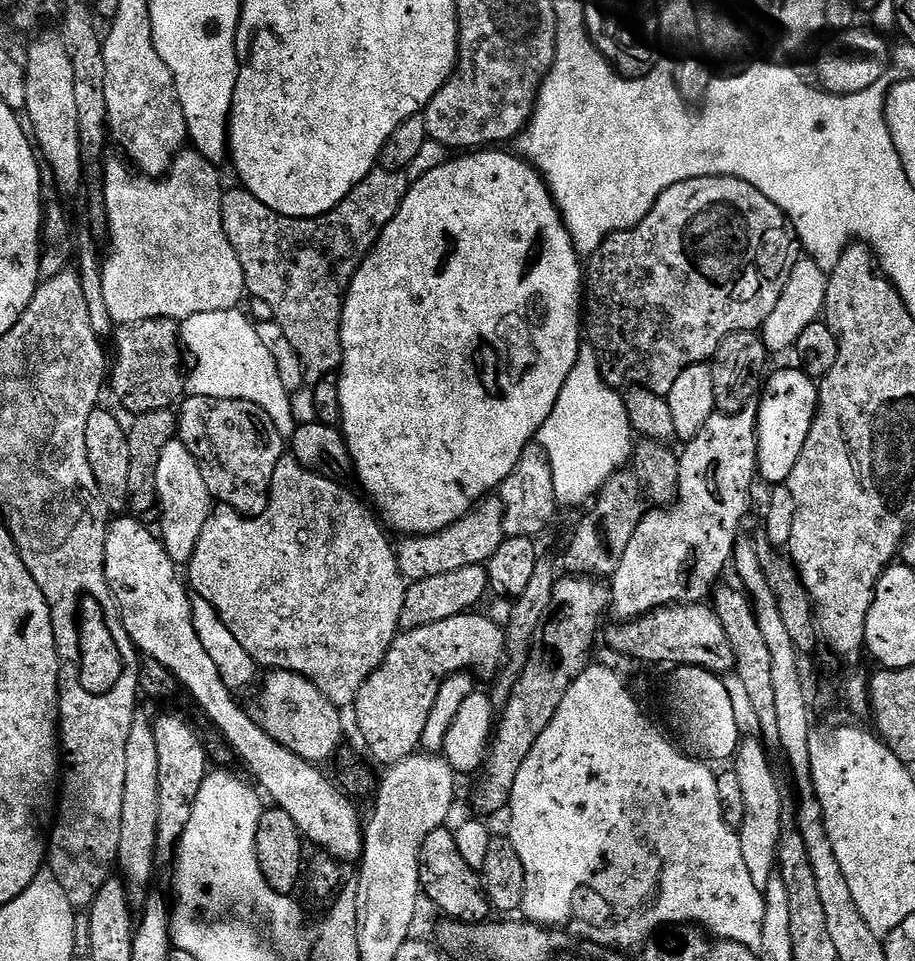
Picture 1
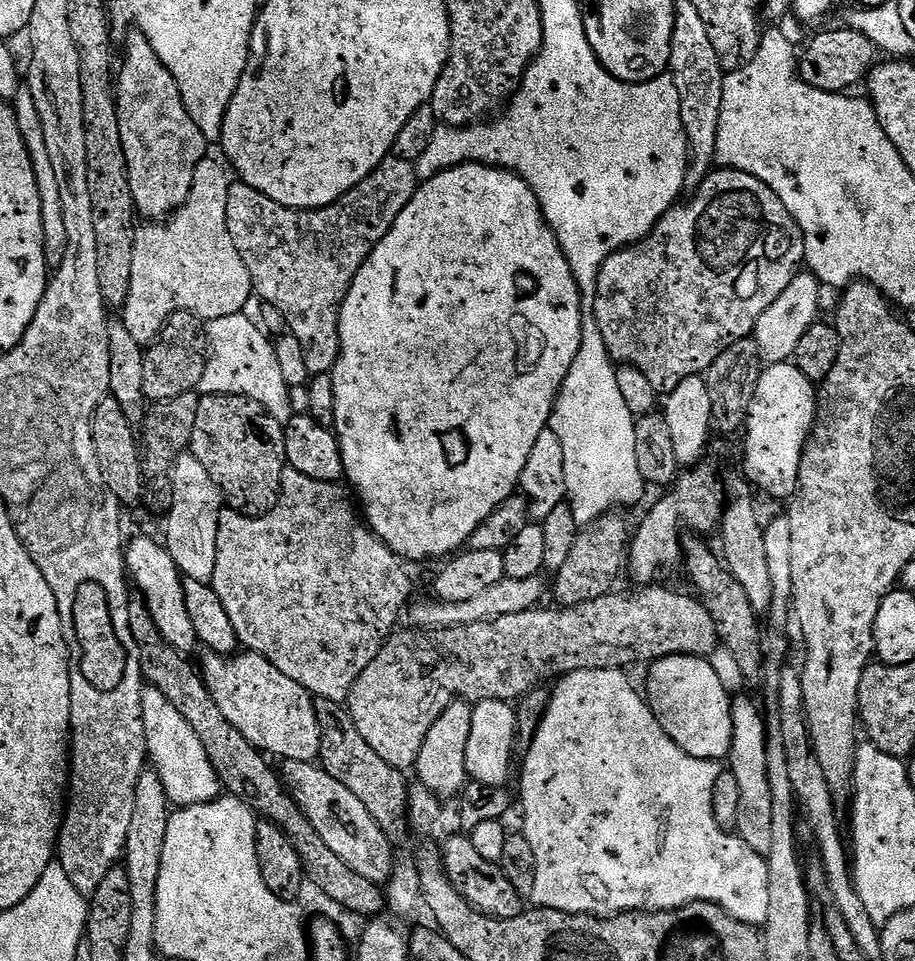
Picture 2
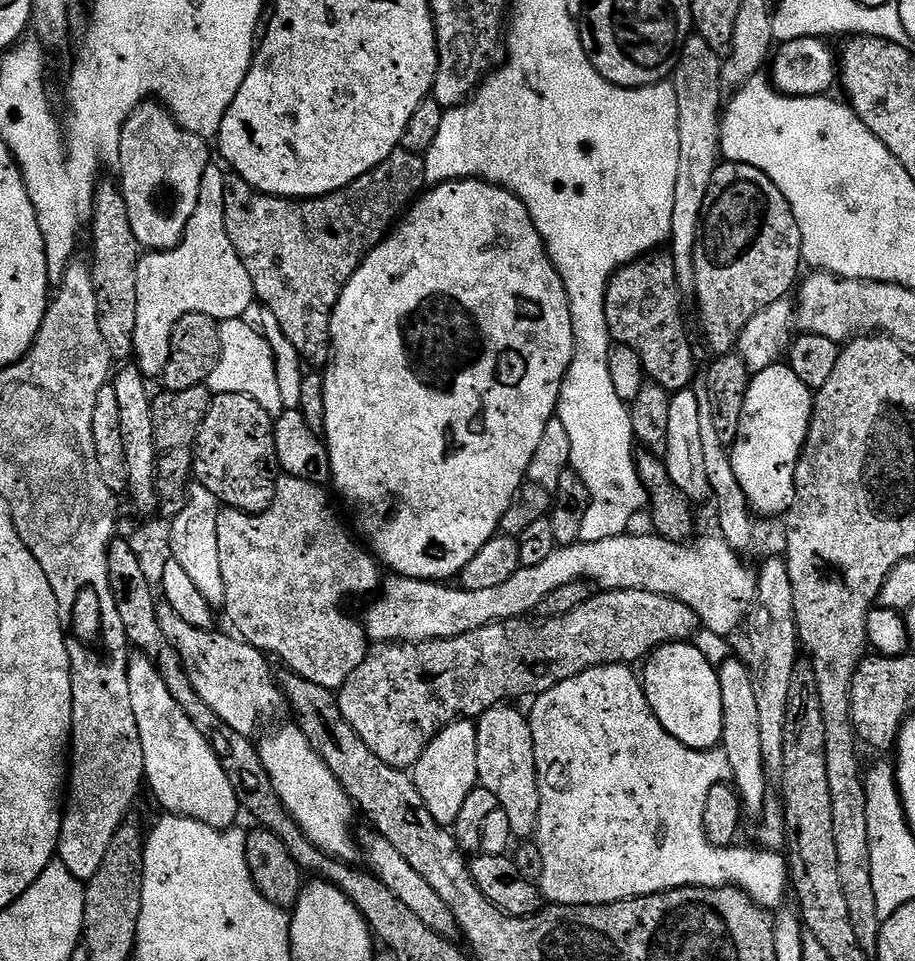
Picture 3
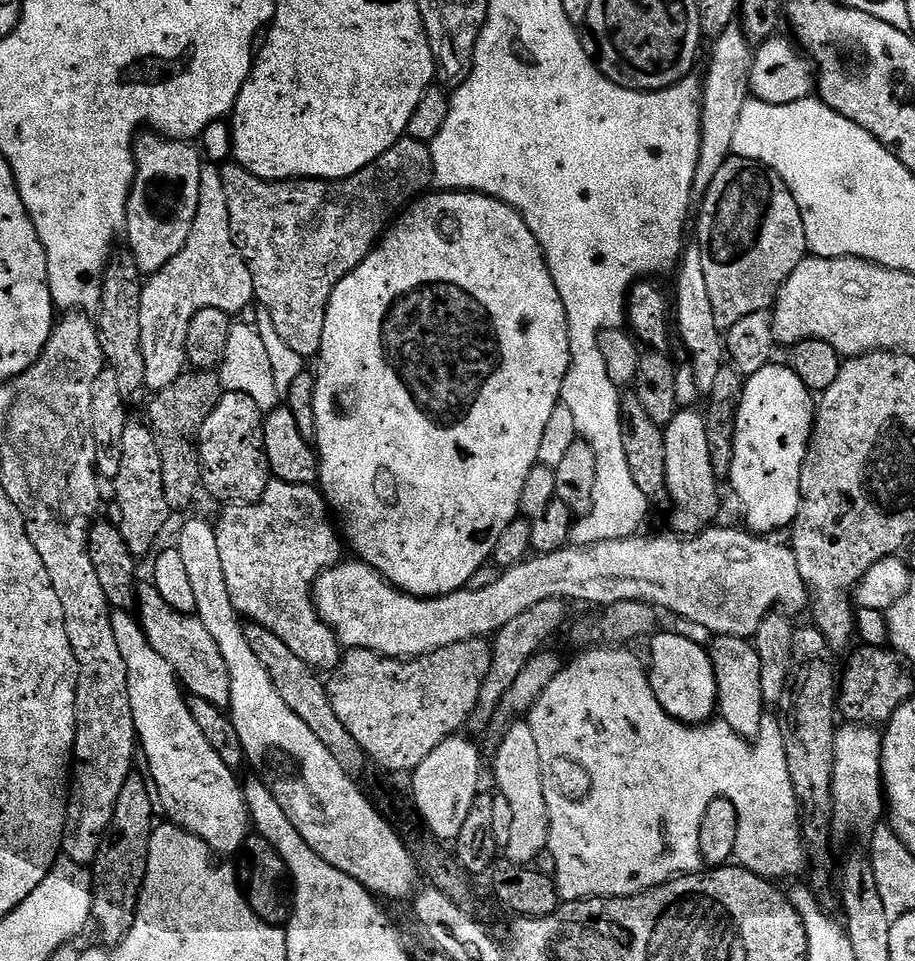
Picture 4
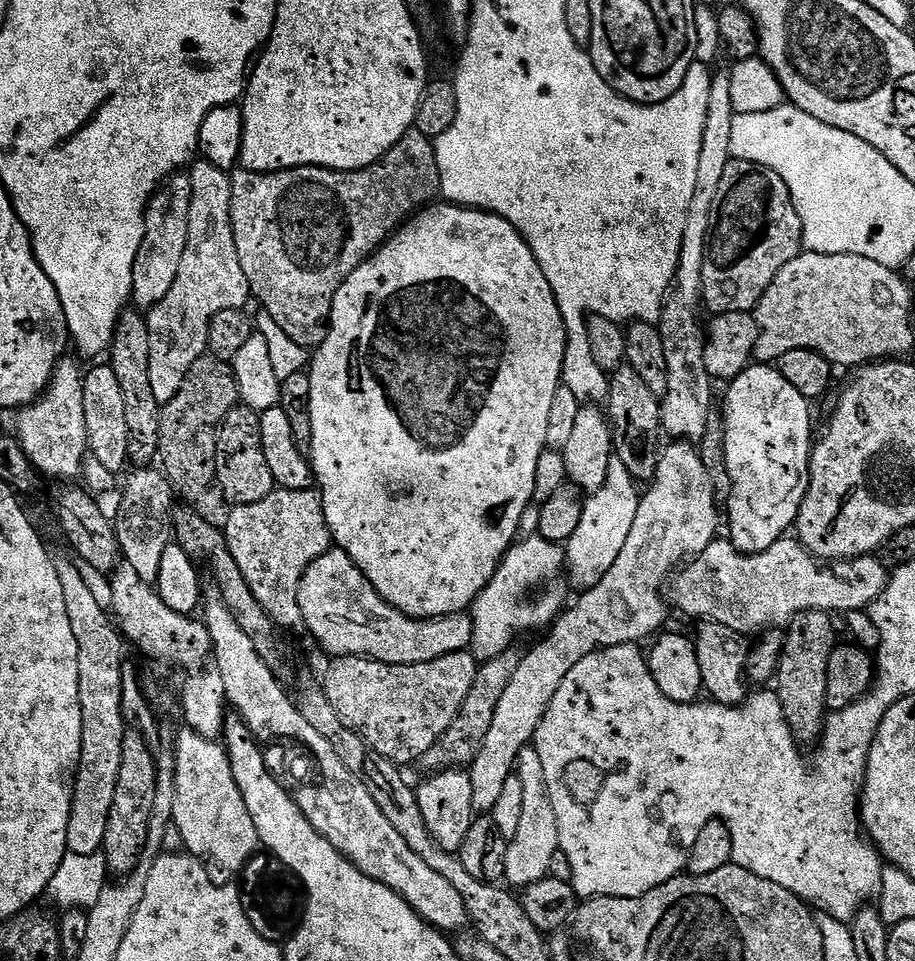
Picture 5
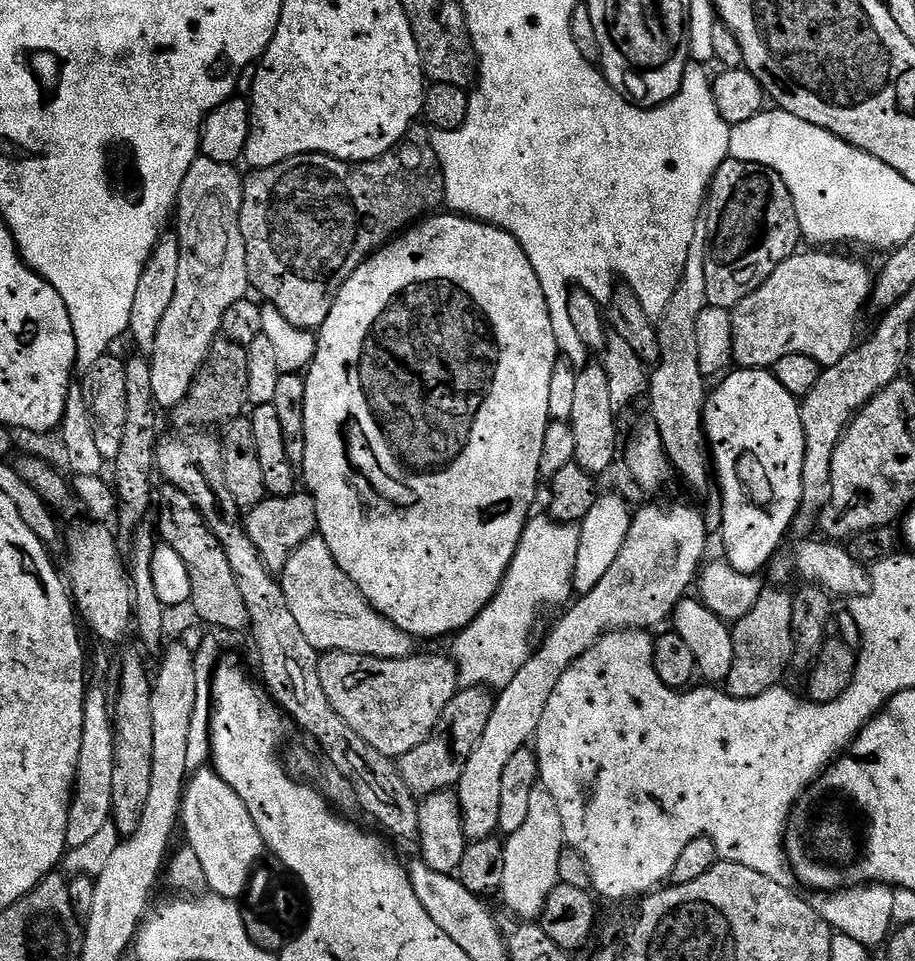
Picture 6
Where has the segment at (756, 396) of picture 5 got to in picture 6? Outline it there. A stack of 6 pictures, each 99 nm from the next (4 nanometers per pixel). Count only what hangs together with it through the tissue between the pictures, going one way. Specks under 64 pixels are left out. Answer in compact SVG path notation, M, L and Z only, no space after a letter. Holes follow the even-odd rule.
M737 367L735 370L729 371L727 375L719 381L720 385L716 389L707 393L704 402L704 434L706 443L710 449L710 460L714 465L714 476L718 481L718 487L721 492L724 509L722 510L722 539L724 538L724 552L726 555L726 563L734 570L738 570L747 576L755 576L763 573L763 568L772 560L772 555L780 548L780 543L784 540L784 535L789 535L792 527L792 519L796 516L796 512L800 509L800 499L804 491L802 490L802 462L804 461L804 427L802 426L802 418L800 417L800 400L790 394L790 390L786 390L786 386L782 386L782 382L778 382L778 378L773 376L771 371L762 368L742 368Z

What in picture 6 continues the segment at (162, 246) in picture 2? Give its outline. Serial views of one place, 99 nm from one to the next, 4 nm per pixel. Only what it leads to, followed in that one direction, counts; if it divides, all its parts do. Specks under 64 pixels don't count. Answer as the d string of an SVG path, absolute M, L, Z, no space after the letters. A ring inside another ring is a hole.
M200 156L190 170L186 170L186 179L180 183L174 209L174 235L180 239L178 286L174 286L174 302L170 302L170 310L166 310L162 326L158 326L158 338L154 338L154 350L150 353L150 386L154 386L154 398L161 409L175 408L190 394L199 368L206 362L212 344L221 335L220 327L226 310L230 310L234 302L245 299L250 292L246 242L240 225L244 193L244 176L240 170L239 167Z

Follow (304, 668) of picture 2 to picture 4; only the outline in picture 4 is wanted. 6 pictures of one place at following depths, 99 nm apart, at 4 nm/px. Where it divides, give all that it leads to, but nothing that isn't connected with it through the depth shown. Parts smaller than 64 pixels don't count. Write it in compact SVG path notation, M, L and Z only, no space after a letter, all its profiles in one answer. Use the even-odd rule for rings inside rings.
M272 478L266 486L266 494L257 504L233 504L223 511L214 527L218 538L218 555L222 558L222 571L226 574L226 586L230 590L230 602L234 602L234 610L245 621L282 638L282 642L286 642L286 646L290 646L290 650L294 650L294 654L298 654L302 662L312 665L313 669L335 669L342 659L342 645L332 628L326 626L316 612L314 599L318 577L342 560L342 540L324 493L311 484L291 484Z

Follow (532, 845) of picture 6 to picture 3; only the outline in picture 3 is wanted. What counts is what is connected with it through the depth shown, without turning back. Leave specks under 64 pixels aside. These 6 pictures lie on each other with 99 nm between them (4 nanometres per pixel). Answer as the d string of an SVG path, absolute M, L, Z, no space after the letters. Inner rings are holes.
M497 706L486 710L475 721L478 784L479 787L490 790L490 794L494 794L497 805L502 810L506 810L506 818L510 818L513 837L531 837L536 830L540 809L532 725L525 713L523 716L518 709L508 707Z

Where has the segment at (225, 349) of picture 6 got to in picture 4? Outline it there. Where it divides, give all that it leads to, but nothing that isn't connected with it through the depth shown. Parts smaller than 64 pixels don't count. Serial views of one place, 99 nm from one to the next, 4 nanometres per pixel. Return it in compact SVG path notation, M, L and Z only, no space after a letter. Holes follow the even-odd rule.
M192 370L180 376L178 382L157 393L151 400L149 428L155 436L162 459L163 485L171 511L186 510L201 491L200 454L195 440L203 422L223 396L220 377L210 370Z

